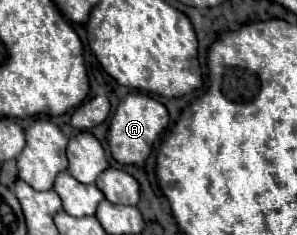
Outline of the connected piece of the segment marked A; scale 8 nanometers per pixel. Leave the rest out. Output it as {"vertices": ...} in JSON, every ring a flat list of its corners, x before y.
{"vertices":[[127,94,121,100,121,104,117,106,117,110,115,110,115,114,109,122,109,150,111,150,111,156,119,164,143,166,147,156,153,150,155,140,167,128,167,124,169,124,169,114,167,114,167,110,161,102,153,100,147,94]]}

